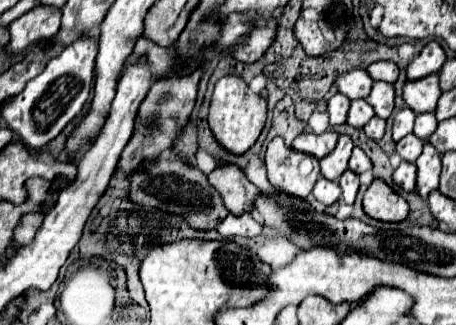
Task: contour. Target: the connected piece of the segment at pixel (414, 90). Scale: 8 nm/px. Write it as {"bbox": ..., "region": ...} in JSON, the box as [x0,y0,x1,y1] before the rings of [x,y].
{"bbox":[402,74,440,114],"region":[[[432,74],[424,80],[414,80],[414,82],[406,82],[404,90],[402,90],[402,98],[404,104],[414,110],[416,114],[424,114],[424,112],[434,112],[436,102],[440,98],[440,88],[438,88],[438,74]]]}

